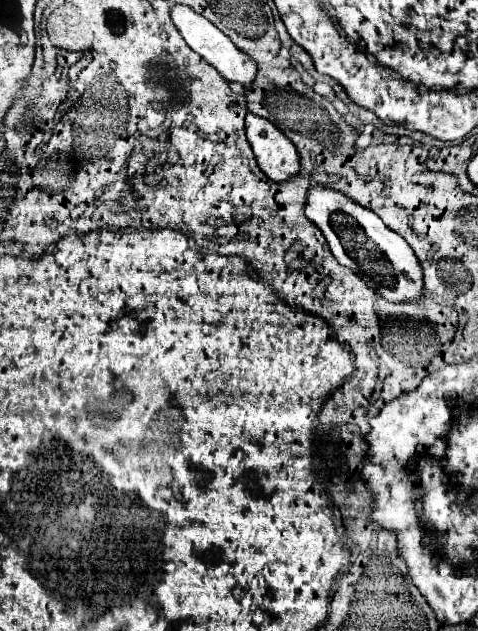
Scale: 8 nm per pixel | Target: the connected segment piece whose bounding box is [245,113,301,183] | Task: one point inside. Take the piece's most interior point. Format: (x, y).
(278, 158)

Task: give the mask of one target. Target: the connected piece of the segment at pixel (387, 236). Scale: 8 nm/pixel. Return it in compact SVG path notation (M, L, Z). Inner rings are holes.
M313 185L309 189L305 213L325 235L335 259L353 269L383 299L393 303L423 299L423 267L417 255L409 243L395 231L389 231L373 211L357 205L339 191Z

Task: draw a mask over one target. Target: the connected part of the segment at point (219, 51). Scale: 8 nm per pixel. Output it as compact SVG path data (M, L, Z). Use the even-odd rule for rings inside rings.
M185 5L173 7L171 19L173 19L175 27L181 31L183 39L187 41L187 45L195 53L199 53L207 63L211 63L219 71L219 75L223 79L227 79L229 83L237 83L237 85L241 85L245 89L251 89L251 85L255 81L255 75L257 75L257 61L253 61L253 57L249 57L247 53L243 53L241 49L237 49L235 43L223 31L219 31L209 19L197 15L193 9L189 9Z

